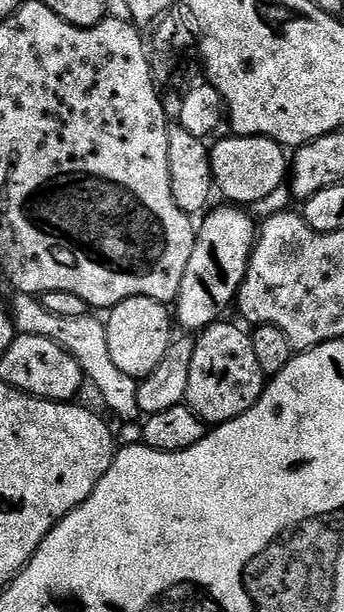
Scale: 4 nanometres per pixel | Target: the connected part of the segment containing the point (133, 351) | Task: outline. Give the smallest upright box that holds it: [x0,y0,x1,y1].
[105,296,172,382]

